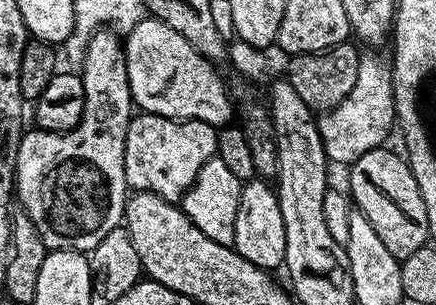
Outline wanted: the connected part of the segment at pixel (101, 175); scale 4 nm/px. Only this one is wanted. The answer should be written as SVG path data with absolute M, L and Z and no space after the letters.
M112 27L98 29L90 39L80 78L86 93L86 107L82 119L65 133L51 133L45 129L29 128L20 138L16 152L16 191L19 208L30 215L30 223L38 227L42 243L51 251L53 249L73 249L87 254L110 231L114 231L123 222L124 206L130 190L126 183L124 170L124 148L126 131L134 116L134 102L130 83L126 75L124 58L124 41Z

